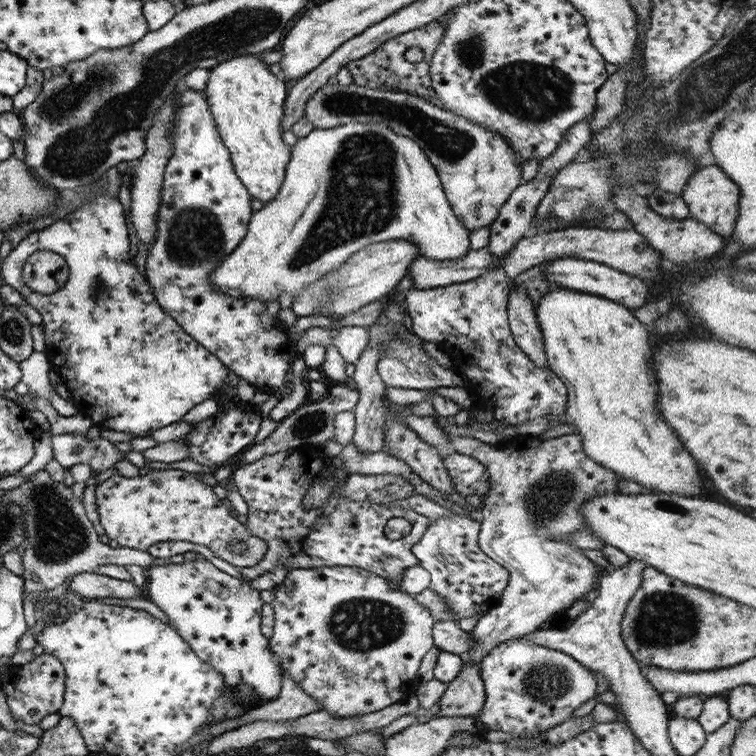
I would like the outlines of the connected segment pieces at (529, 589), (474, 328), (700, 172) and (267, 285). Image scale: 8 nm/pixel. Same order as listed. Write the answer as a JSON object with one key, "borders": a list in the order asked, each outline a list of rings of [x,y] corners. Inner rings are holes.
{"borders":[[[[444,423],[442,427],[443,434],[453,444],[455,453],[466,454],[485,466],[485,471],[489,475],[489,490],[483,496],[477,542],[481,552],[509,572],[507,586],[499,597],[499,603],[477,619],[471,631],[473,646],[460,655],[463,665],[479,664],[483,656],[495,645],[532,633],[538,629],[541,622],[552,621],[553,616],[565,611],[589,590],[595,588],[597,565],[587,559],[579,547],[565,541],[553,540],[553,537],[563,538],[568,536],[569,532],[583,529],[586,524],[583,521],[583,515],[579,513],[583,500],[620,492],[617,489],[620,476],[601,467],[585,455],[581,446],[581,435],[577,432],[551,439],[541,439],[541,442],[535,446],[535,450],[529,450],[529,448],[520,450],[515,447],[509,449],[504,445],[500,447],[488,445],[471,437],[461,437],[453,434],[453,430],[450,432],[449,427]]],[[[493,265],[483,271],[476,279],[452,285],[417,290],[409,288],[405,293],[404,304],[407,312],[407,324],[412,331],[425,342],[433,342],[446,349],[450,356],[451,367],[457,375],[465,377],[463,388],[473,396],[473,406],[491,411],[492,418],[507,422],[510,426],[519,425],[527,419],[545,416],[551,417],[553,426],[567,423],[565,417],[566,388],[549,368],[535,366],[520,348],[517,348],[508,328],[506,318],[507,292],[511,279],[499,265]]],[[[712,161],[705,162],[690,177],[681,192],[680,198],[685,202],[688,209],[688,217],[703,227],[713,230],[724,239],[728,239],[733,231],[737,217],[739,190],[721,168],[715,166]]],[[[349,122],[339,124],[335,128],[313,128],[304,138],[298,138],[297,142],[290,147],[289,162],[285,166],[284,180],[279,193],[272,200],[263,204],[260,210],[252,214],[241,243],[233,252],[225,256],[221,263],[217,264],[217,268],[209,274],[209,281],[213,283],[213,287],[217,287],[217,291],[227,293],[227,295],[235,295],[237,298],[255,297],[255,299],[261,299],[265,304],[269,298],[277,300],[281,292],[287,292],[292,297],[297,295],[297,292],[301,291],[301,287],[305,287],[305,284],[309,284],[325,275],[325,273],[333,271],[335,267],[341,266],[341,263],[345,262],[353,252],[358,252],[361,248],[368,247],[371,244],[386,243],[395,239],[413,244],[421,257],[430,260],[455,261],[470,252],[467,230],[461,226],[457,218],[452,214],[435,168],[425,158],[424,152],[421,152],[421,148],[417,146],[414,140],[409,140],[407,136],[397,136],[393,130],[389,130],[381,122],[367,122],[367,124]]]]}

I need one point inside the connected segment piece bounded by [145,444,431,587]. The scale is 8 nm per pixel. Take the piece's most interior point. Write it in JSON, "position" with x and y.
{"position":[339,533]}

